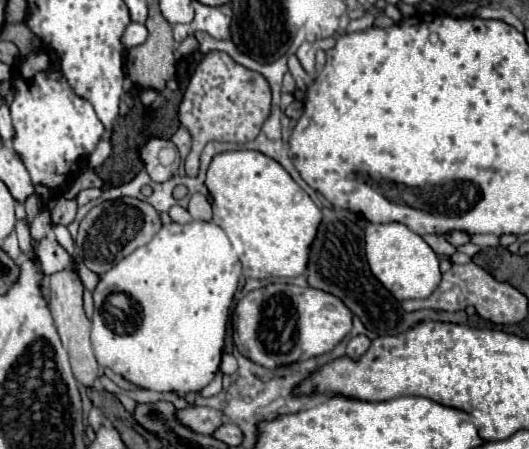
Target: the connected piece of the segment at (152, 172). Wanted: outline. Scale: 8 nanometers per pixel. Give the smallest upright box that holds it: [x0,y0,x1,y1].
[141,139,179,183]

